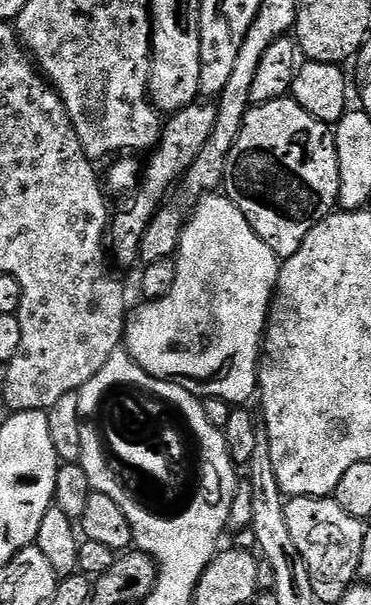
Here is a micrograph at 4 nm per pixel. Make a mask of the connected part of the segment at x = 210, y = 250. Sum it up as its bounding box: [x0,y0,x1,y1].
[124,195,280,407]

